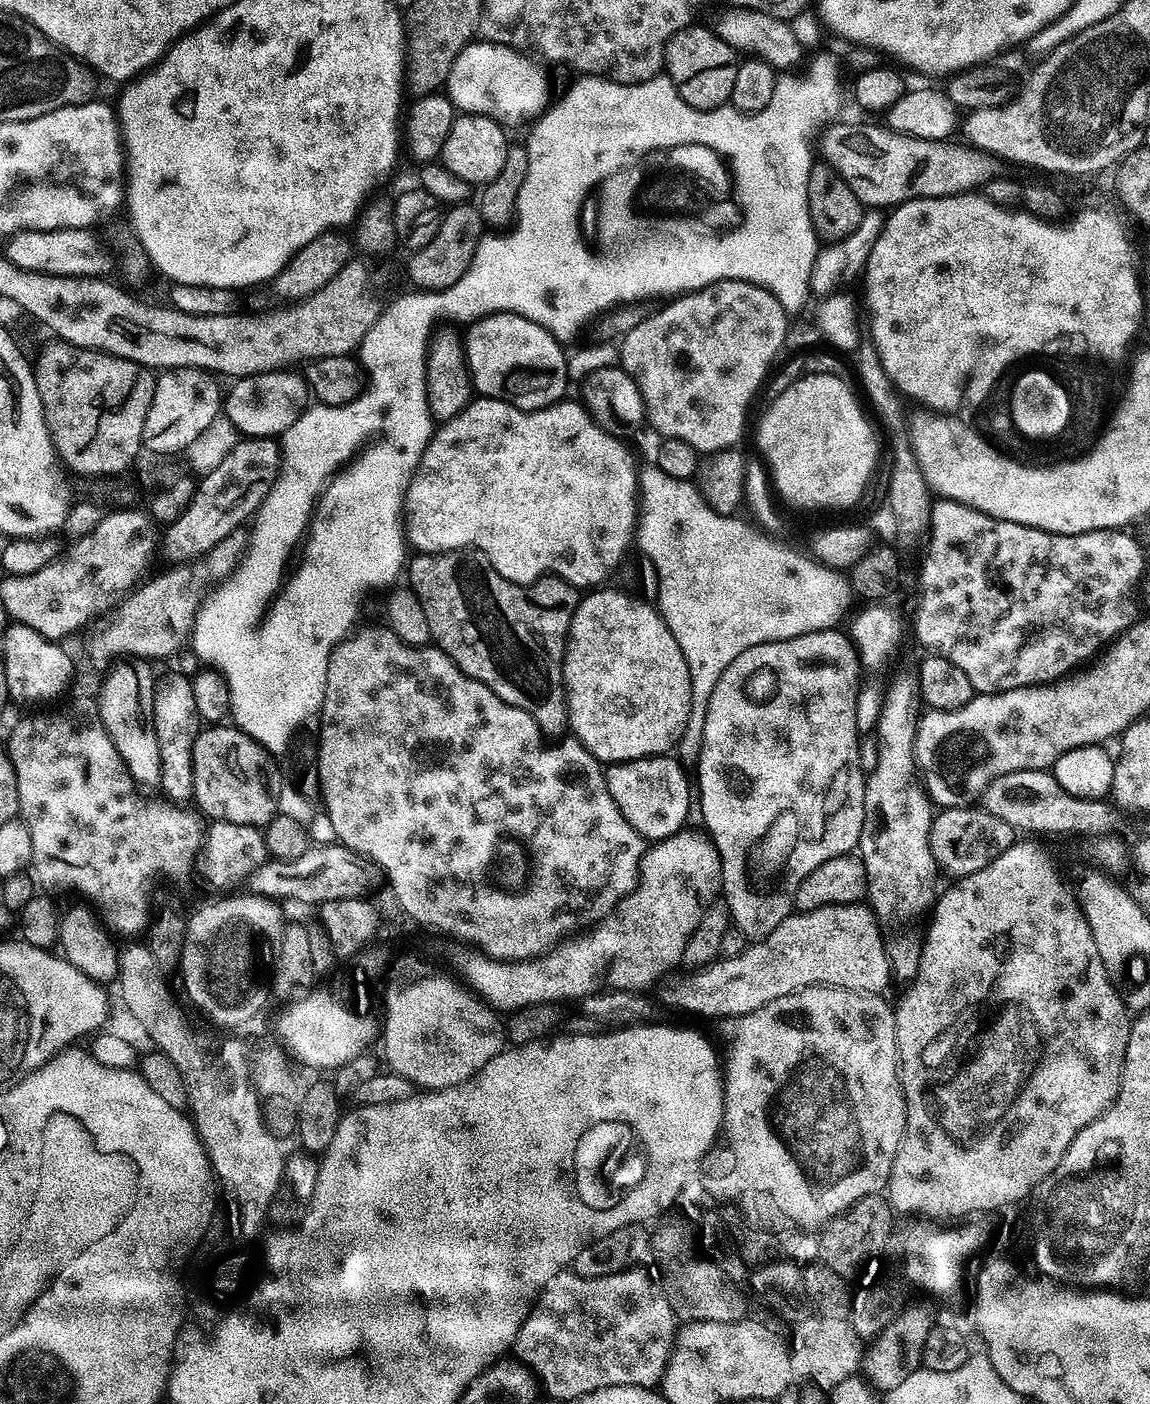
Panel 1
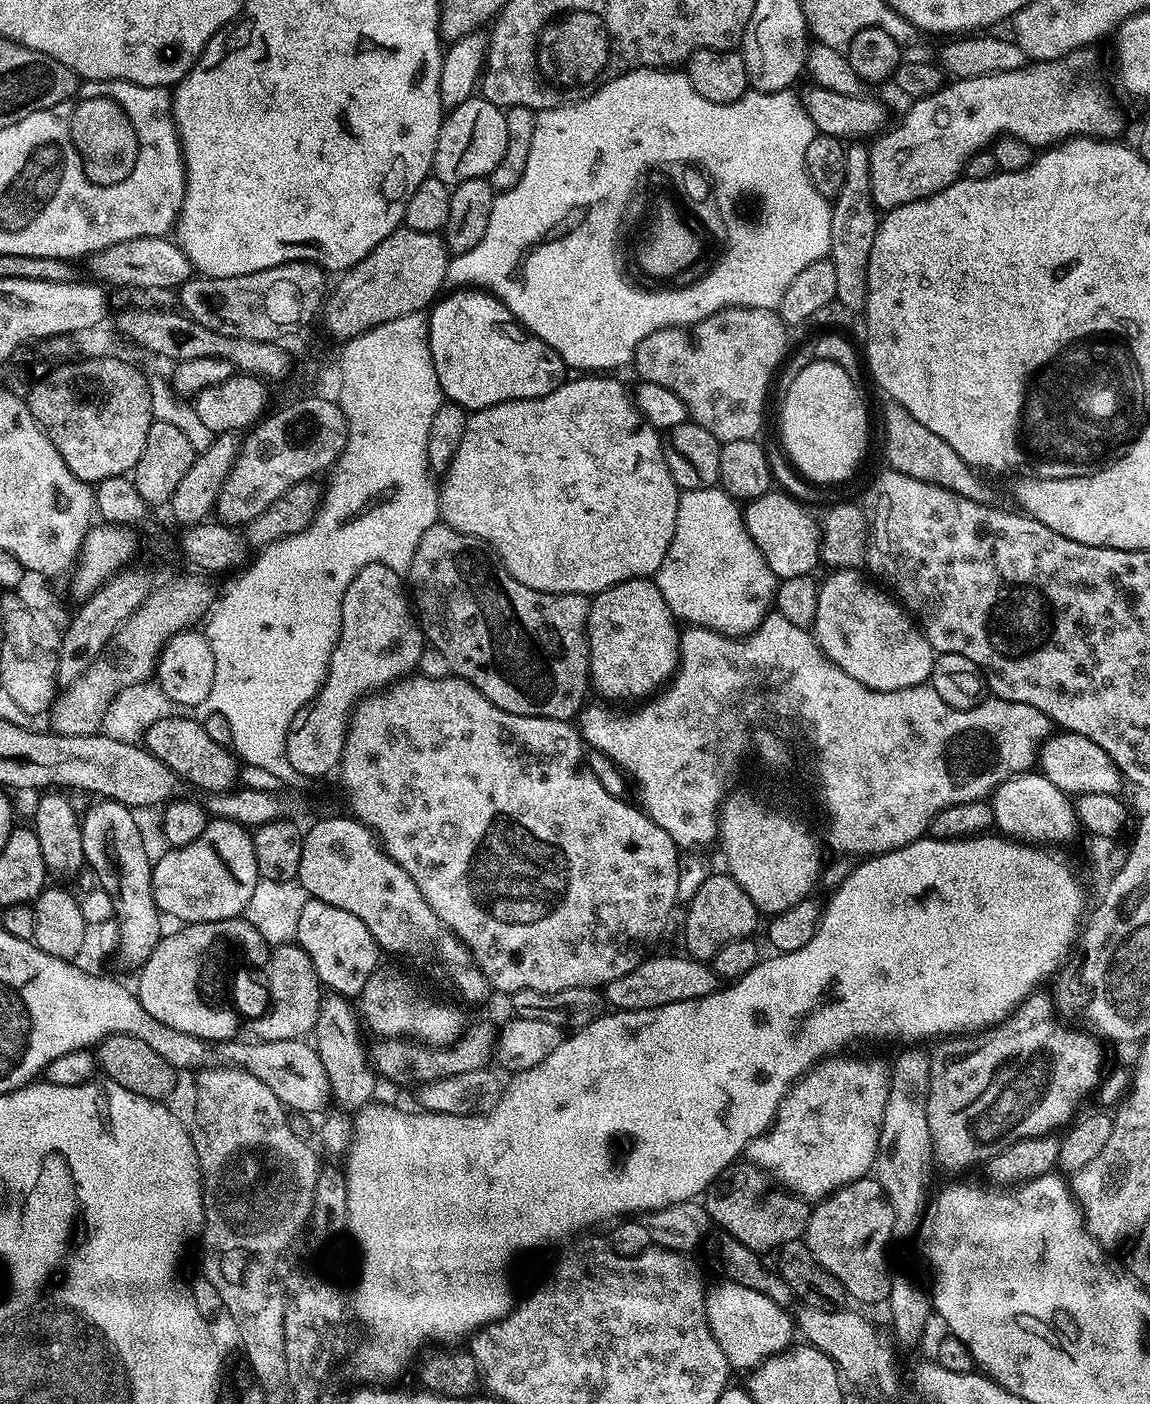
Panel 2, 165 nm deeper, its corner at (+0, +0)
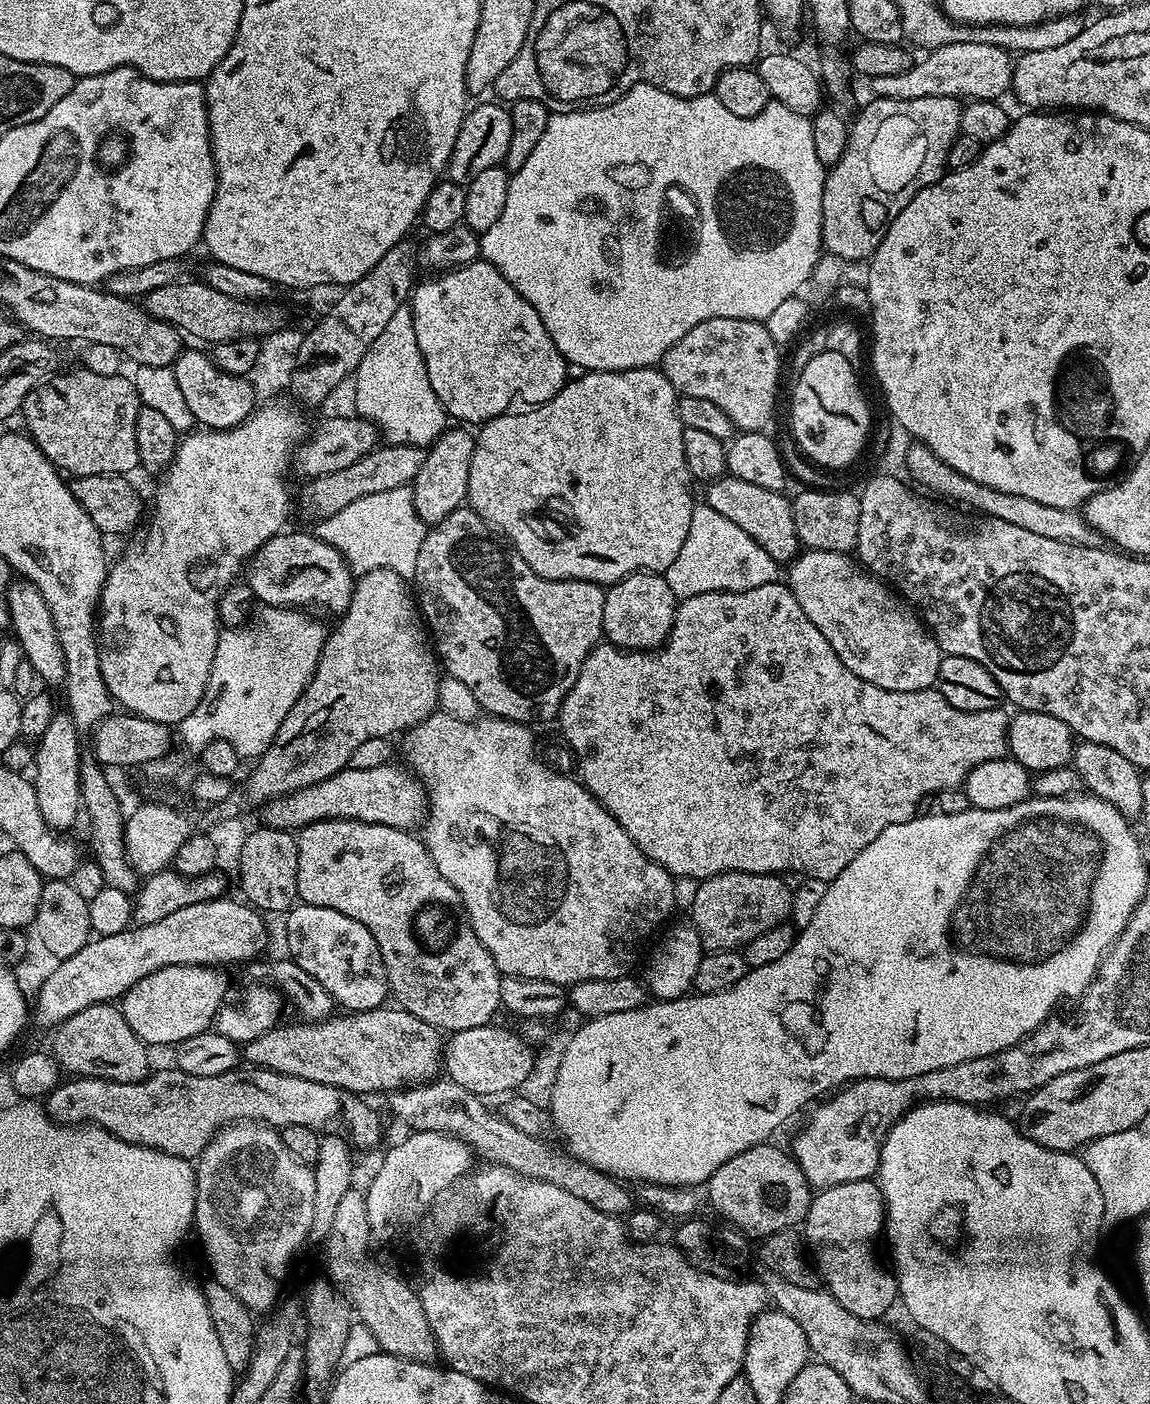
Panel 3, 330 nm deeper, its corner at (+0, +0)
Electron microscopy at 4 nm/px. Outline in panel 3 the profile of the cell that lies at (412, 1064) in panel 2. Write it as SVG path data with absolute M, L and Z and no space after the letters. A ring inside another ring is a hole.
M381 1006L365 1012L333 1014L327 1020L315 1022L281 1023L266 1030L249 1044L243 1045L242 1056L249 1065L268 1068L271 1072L281 1072L287 1076L306 1078L310 1082L329 1084L348 1094L368 1094L364 1092L382 1092L391 1094L403 1087L423 1084L435 1080L442 1072L442 1053L445 1041L439 1028L414 1018L405 1008L399 1006Z

